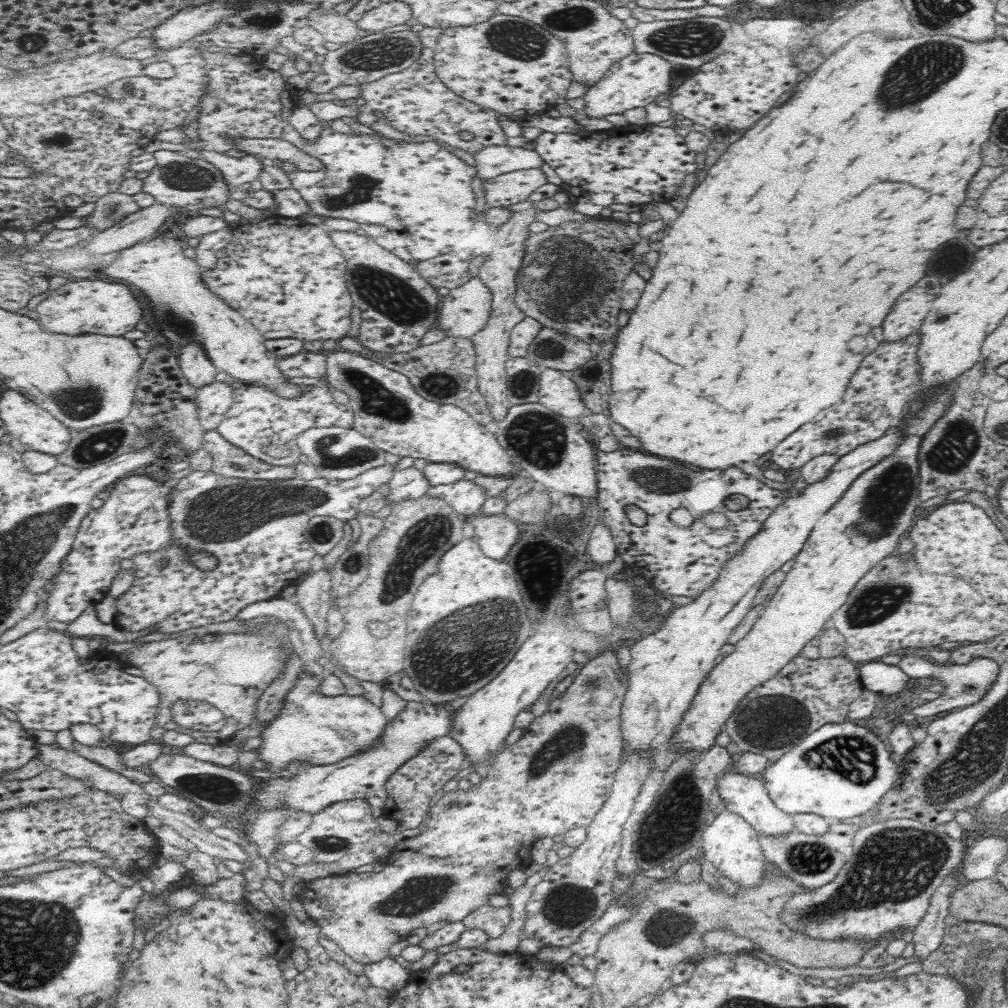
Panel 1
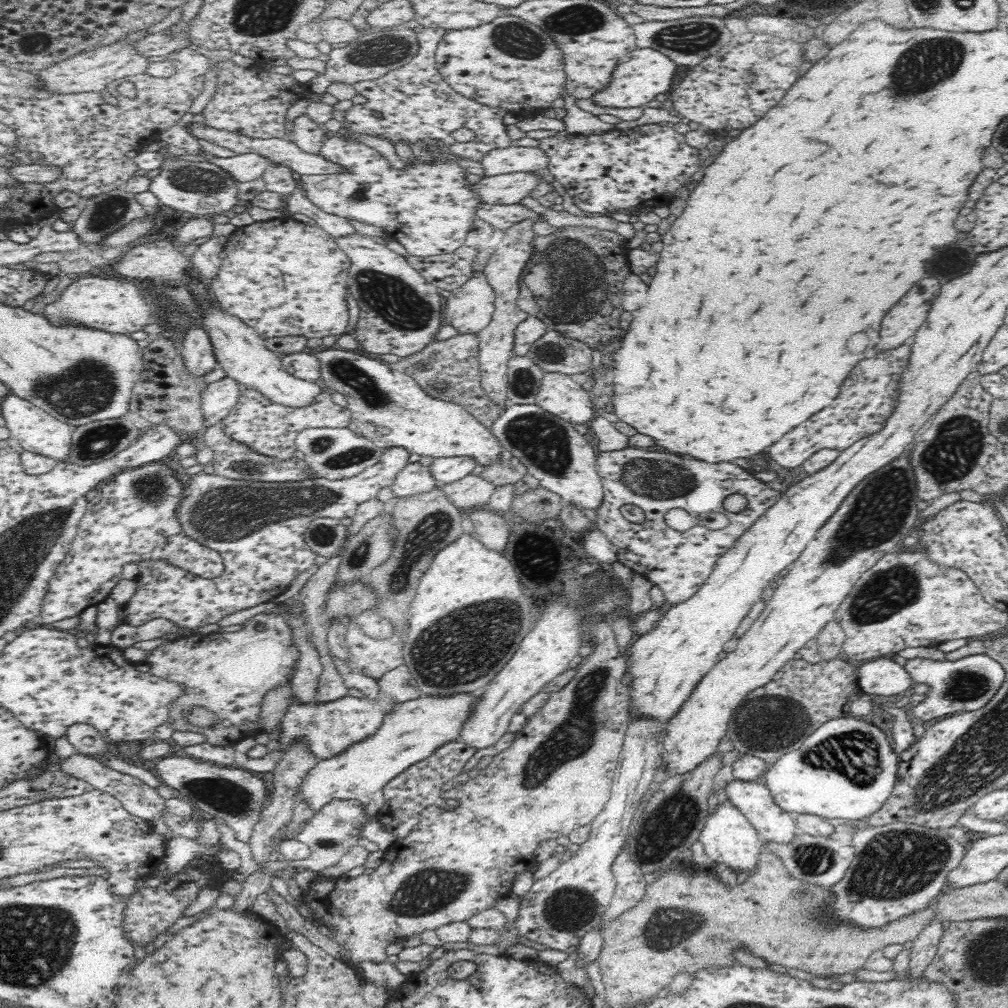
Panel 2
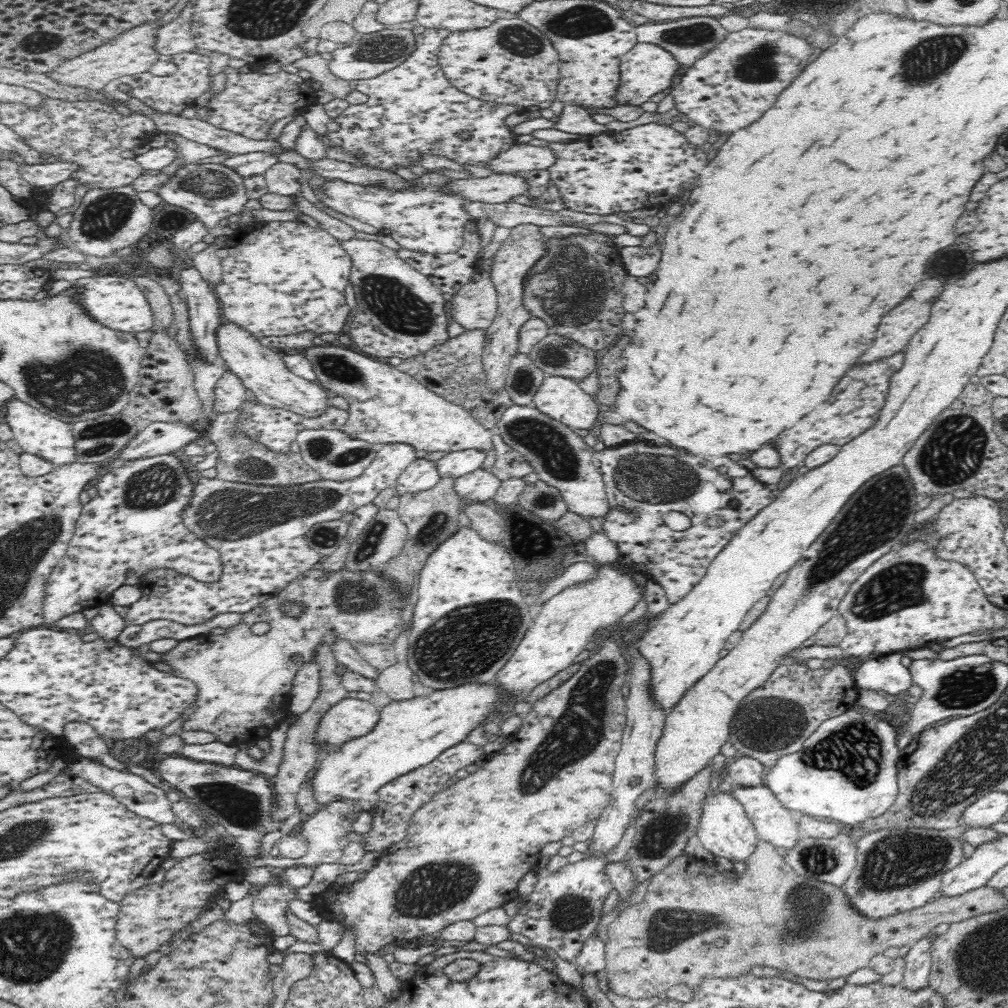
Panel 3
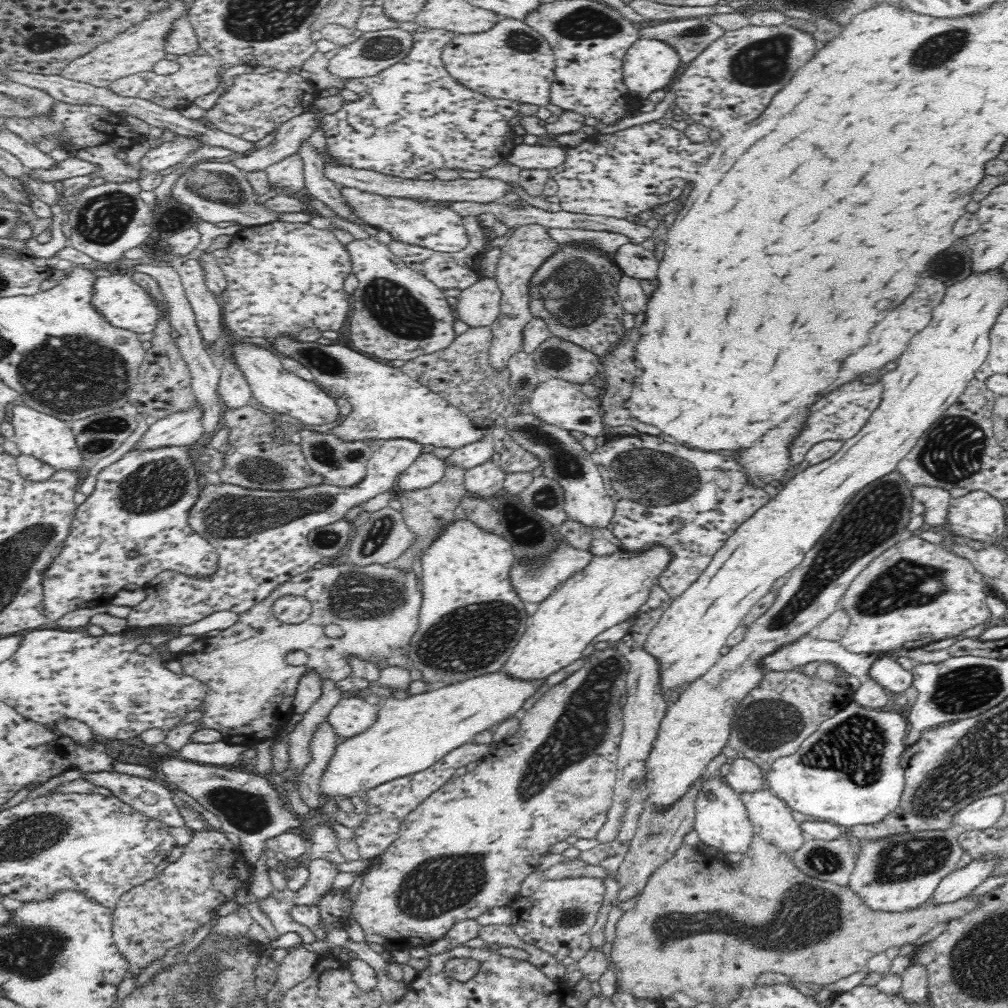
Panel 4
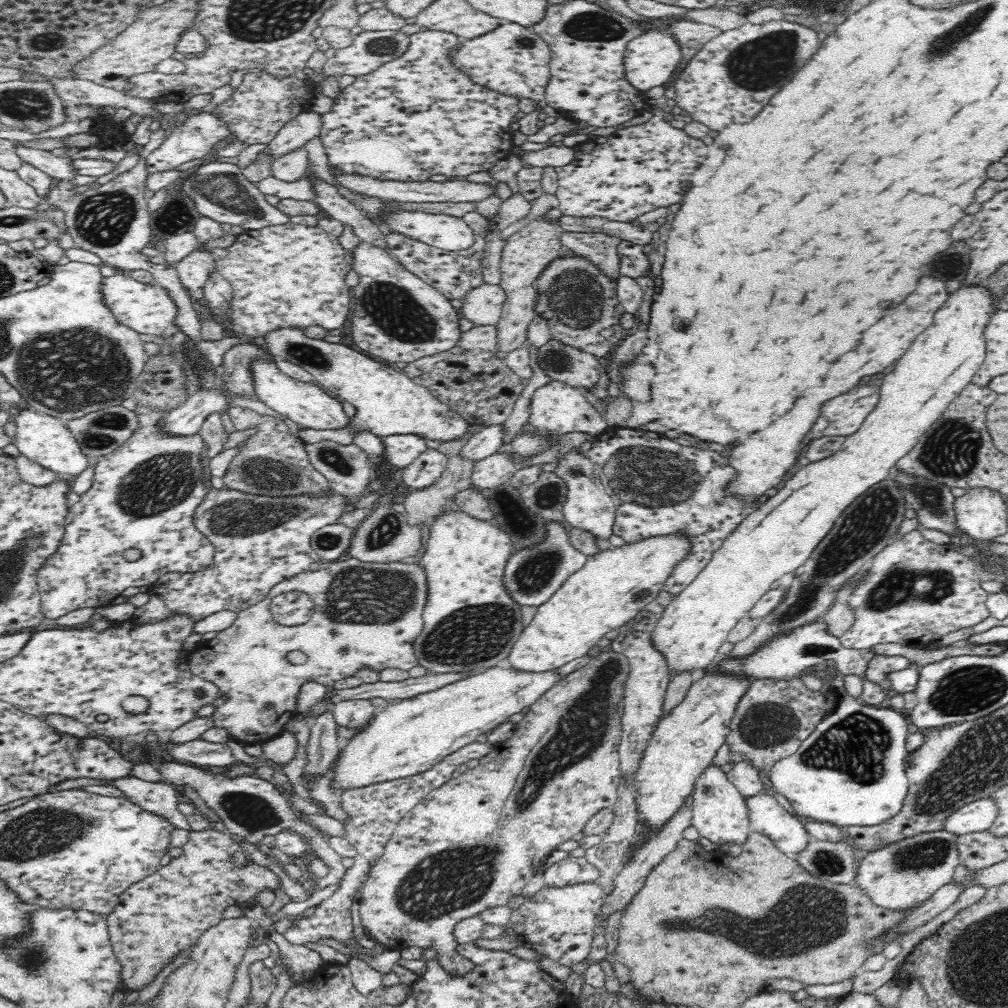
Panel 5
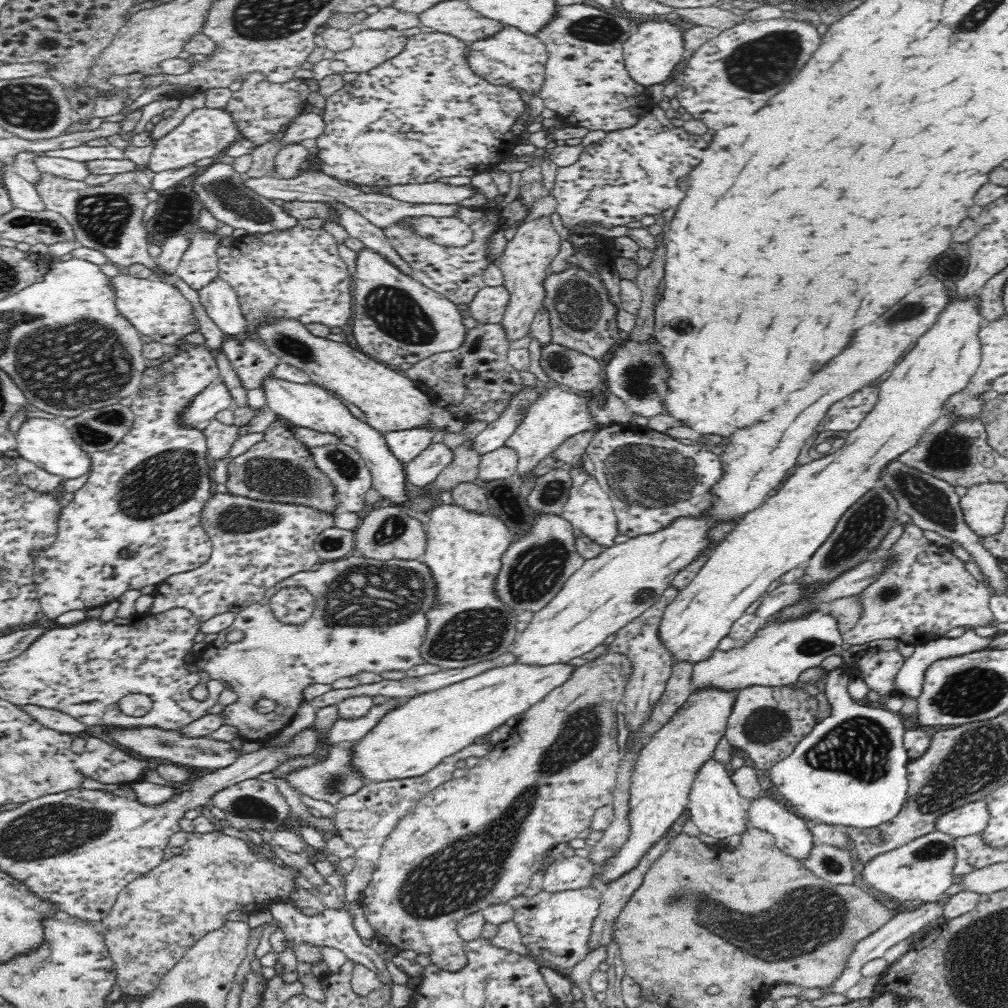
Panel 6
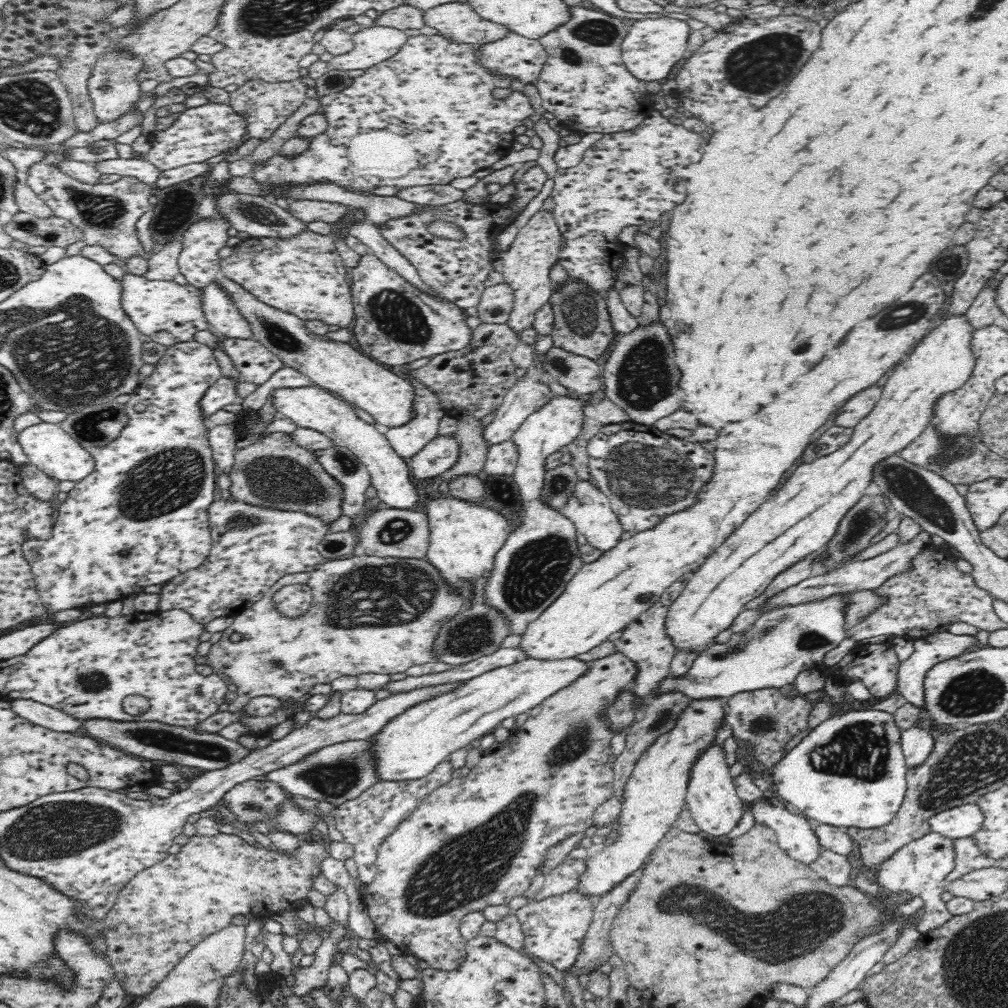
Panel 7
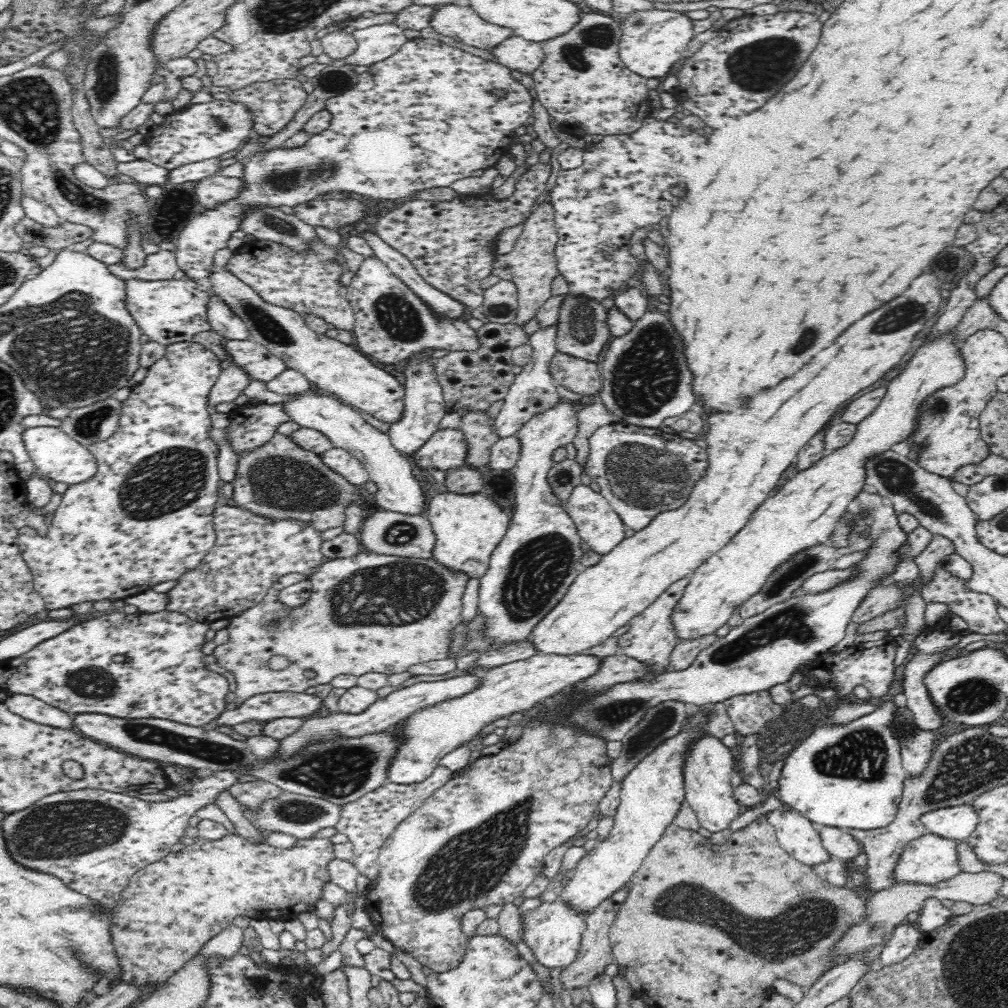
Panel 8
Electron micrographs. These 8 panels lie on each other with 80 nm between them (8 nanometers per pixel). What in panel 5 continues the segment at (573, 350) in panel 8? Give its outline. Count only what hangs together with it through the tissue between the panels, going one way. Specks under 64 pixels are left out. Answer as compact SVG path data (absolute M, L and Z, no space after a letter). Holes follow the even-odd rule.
M575 253L572 256L560 254L540 272L540 276L535 281L535 287L538 296L536 296L534 312L546 319L553 339L563 344L578 348L598 358L606 357L628 333L620 322L624 308L617 296L617 278L606 276L595 264L583 256Z

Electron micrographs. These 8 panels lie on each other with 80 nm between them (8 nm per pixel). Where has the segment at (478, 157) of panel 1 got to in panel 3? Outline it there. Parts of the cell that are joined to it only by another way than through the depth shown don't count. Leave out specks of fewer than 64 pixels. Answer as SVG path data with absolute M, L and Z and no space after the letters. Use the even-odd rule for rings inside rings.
M518 143L512 149L498 153L486 166L494 173L512 174L547 170L554 164L554 155L547 147Z

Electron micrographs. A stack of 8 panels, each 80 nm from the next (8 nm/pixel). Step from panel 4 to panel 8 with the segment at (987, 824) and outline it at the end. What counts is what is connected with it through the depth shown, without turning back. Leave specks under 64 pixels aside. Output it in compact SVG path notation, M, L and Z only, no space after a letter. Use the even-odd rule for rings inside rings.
M962 805L926 813L921 820L927 833L960 842L978 828L980 817L973 805Z

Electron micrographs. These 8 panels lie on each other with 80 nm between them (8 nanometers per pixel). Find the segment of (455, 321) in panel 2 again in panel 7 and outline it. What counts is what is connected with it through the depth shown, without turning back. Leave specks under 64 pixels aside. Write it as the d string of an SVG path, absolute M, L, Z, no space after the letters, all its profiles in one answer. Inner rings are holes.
M506 283L484 288L478 302L477 317L482 323L504 324L512 310L513 290Z

